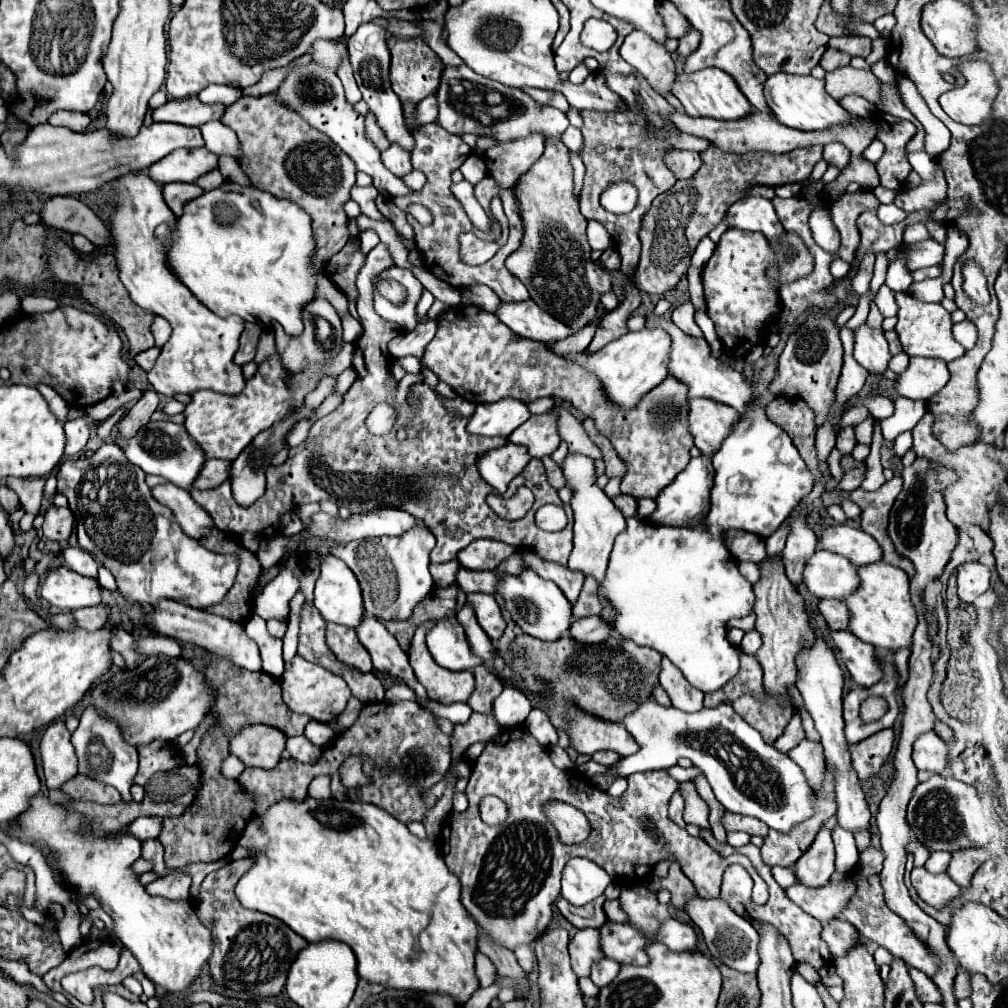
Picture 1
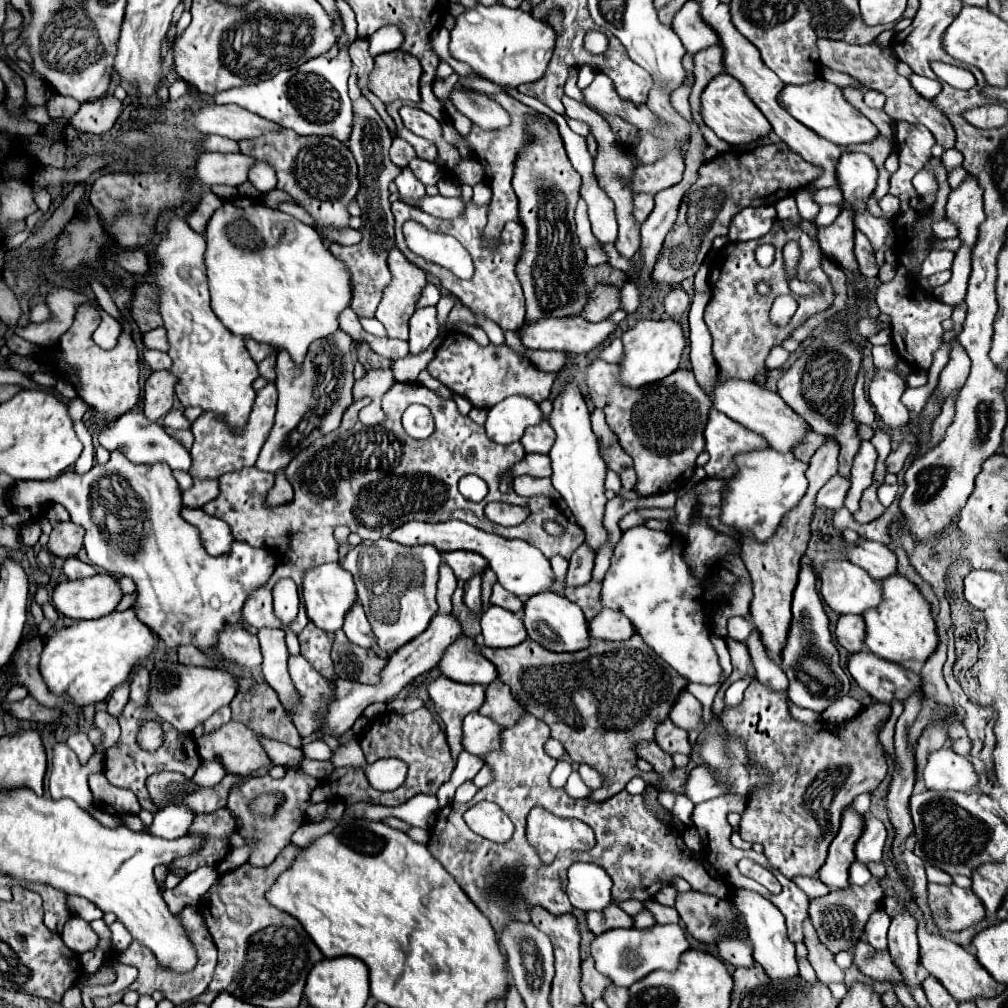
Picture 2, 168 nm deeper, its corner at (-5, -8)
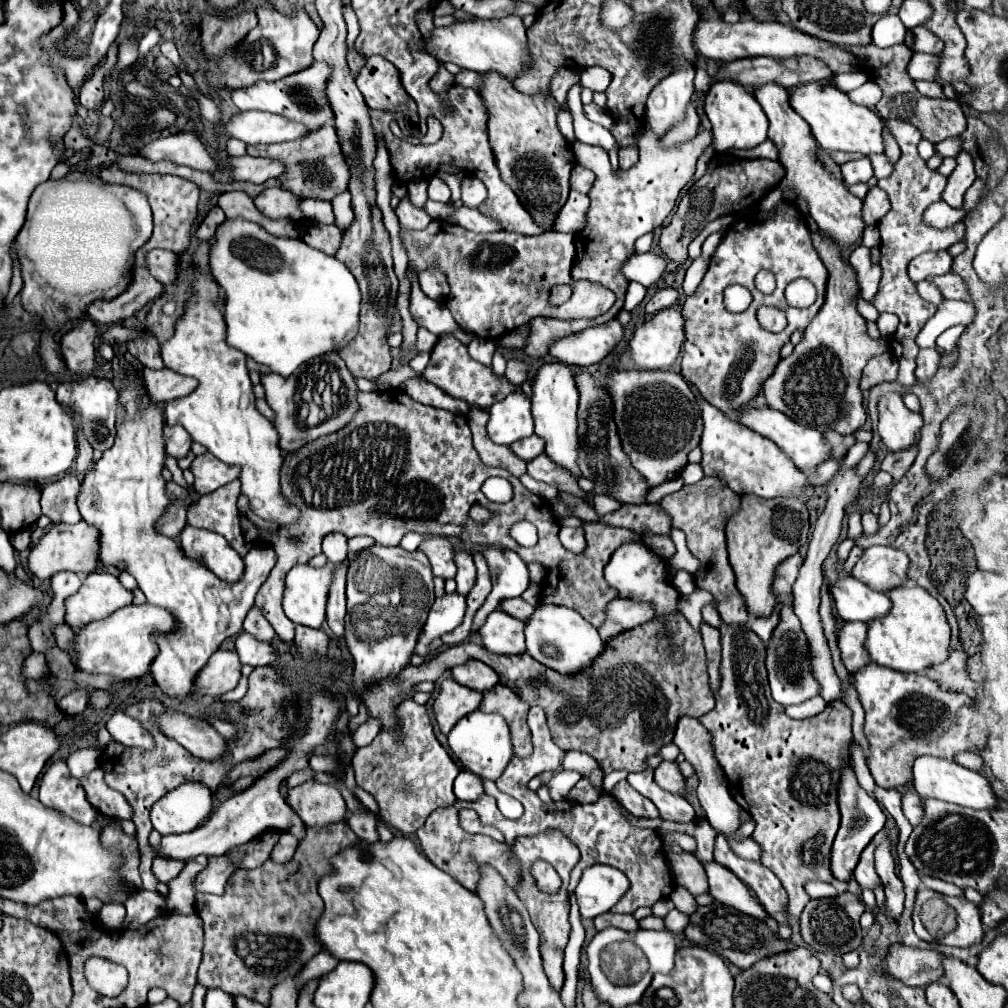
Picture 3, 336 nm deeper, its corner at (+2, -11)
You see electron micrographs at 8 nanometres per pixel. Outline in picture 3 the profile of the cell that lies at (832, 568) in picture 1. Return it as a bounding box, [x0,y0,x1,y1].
[830,572,892,622]

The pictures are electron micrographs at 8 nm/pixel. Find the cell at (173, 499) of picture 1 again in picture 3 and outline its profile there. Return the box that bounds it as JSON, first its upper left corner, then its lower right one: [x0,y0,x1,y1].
[180,526,244,582]

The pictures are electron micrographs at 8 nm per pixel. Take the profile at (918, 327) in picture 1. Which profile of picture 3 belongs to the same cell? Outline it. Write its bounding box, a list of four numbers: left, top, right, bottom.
[872,120,964,386]

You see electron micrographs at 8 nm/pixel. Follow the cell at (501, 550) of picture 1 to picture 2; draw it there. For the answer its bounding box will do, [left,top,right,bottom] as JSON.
[443,551,487,581]

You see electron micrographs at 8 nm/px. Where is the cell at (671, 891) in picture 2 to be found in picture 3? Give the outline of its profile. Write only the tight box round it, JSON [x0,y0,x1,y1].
[670,888,696,914]

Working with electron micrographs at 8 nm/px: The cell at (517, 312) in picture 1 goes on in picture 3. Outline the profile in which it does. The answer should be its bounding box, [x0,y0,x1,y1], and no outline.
[550,318,622,366]

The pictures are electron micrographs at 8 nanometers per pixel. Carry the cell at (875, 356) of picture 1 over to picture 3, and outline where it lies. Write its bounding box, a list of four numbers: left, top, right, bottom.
[878,392,922,450]

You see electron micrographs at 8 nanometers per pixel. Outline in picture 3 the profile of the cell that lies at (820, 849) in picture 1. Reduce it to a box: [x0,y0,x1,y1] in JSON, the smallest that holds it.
[830,762,886,882]

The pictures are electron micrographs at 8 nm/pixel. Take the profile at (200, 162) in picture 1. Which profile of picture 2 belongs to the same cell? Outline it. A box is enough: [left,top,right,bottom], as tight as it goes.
[197,153,255,185]

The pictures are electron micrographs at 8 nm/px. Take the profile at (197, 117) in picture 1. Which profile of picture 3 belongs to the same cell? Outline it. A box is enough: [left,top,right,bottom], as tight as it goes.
[226,112,304,144]

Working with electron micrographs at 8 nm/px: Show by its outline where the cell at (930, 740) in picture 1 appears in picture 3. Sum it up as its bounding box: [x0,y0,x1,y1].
[914,756,994,808]

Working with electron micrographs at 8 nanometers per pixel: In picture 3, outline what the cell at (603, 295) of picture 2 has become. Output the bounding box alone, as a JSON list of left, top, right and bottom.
[524,124,712,358]

